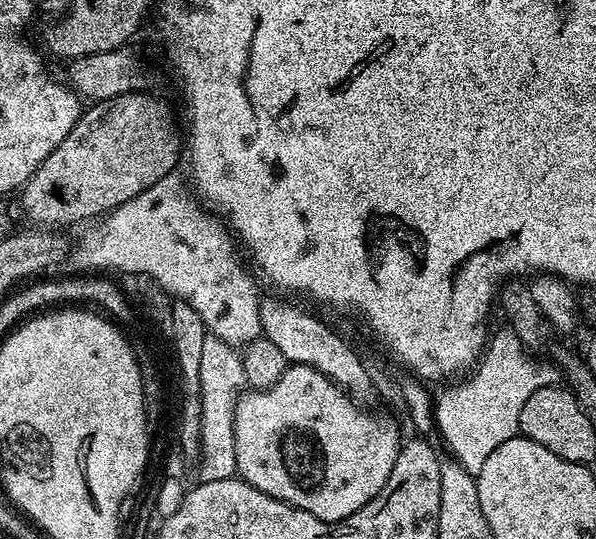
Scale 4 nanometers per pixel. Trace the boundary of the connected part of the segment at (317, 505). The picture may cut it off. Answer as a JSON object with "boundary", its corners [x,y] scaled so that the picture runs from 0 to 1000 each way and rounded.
{"boundary":[[[488,675],[470,696],[470,703],[453,722],[419,722],[399,738],[399,753],[393,757],[393,813],[396,814],[396,878],[406,891],[416,894],[430,911],[443,911],[465,929],[483,933],[493,944],[517,948],[517,955],[530,955],[530,963],[559,970],[584,963],[611,933],[617,933],[631,918],[638,918],[638,904],[651,896],[651,881],[658,881],[658,866],[664,866],[664,844],[671,831],[668,796],[648,774],[626,774],[621,766],[606,766],[592,737],[582,733],[565,714],[545,699],[537,688],[517,677]]]}

